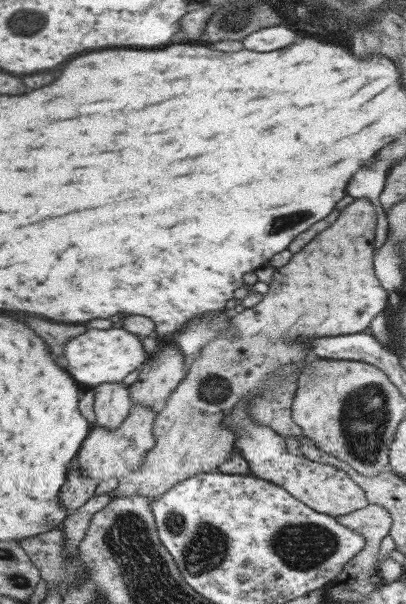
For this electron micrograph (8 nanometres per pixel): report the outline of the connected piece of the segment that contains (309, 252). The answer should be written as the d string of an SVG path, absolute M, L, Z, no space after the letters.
M359 199L355 203L351 203L341 210L341 215L339 215L337 221L332 223L328 229L322 231L319 235L316 235L300 253L295 254L286 266L276 268L273 273L273 279L269 283L269 290L261 300L261 303L250 307L249 309L237 309L233 313L233 318L231 318L231 329L235 329L239 333L239 338L227 338L225 334L219 334L215 340L211 340L203 351L201 351L201 356L197 359L187 374L187 377L182 381L182 383L175 389L175 391L169 396L166 406L157 415L157 420L155 421L155 438L157 438L157 444L143 460L143 464L139 466L139 469L133 471L130 475L127 475L119 479L118 486L114 490L113 495L117 496L135 496L135 494L143 494L147 496L149 501L157 500L159 496L163 496L169 490L173 489L175 485L183 480L189 479L201 472L213 473L219 471L219 465L223 465L233 452L235 451L235 441L237 441L237 431L240 426L236 426L236 422L230 422L231 417L227 417L231 411L235 408L235 405L247 397L247 393L251 391L263 391L265 394L261 394L254 405L254 410L250 411L252 418L248 421L255 420L260 422L262 425L269 425L276 429L277 433L287 436L297 436L301 440L301 447L303 447L303 435L304 431L302 426L294 420L293 414L293 396L298 389L298 379L295 376L289 376L289 378L281 378L279 374L279 369L281 367L286 367L287 365L293 365L293 367L301 367L305 361L309 361L312 358L311 352L311 339L321 339L321 337L337 337L341 335L353 335L361 333L367 329L367 325L371 323L371 319L383 311L383 307L387 305L387 295L385 295L385 290L380 281L377 281L377 275L373 275L373 269L371 269L371 241L373 241L373 227L375 227L375 207L371 205L369 199Z

